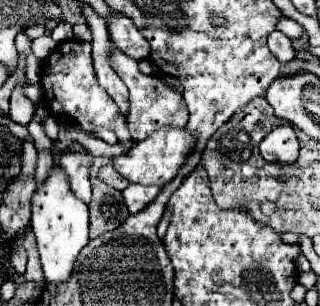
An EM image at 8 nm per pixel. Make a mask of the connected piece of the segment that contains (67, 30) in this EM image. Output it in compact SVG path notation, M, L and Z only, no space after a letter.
M61 22L61 24L53 30L51 38L53 38L57 44L59 44L59 42L65 42L65 40L69 40L69 38L73 38L73 26L71 26L69 22Z

